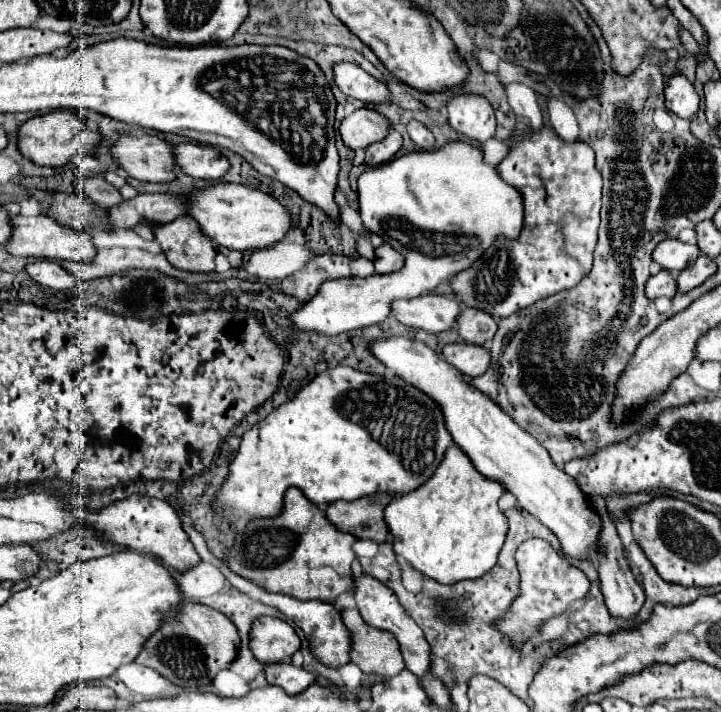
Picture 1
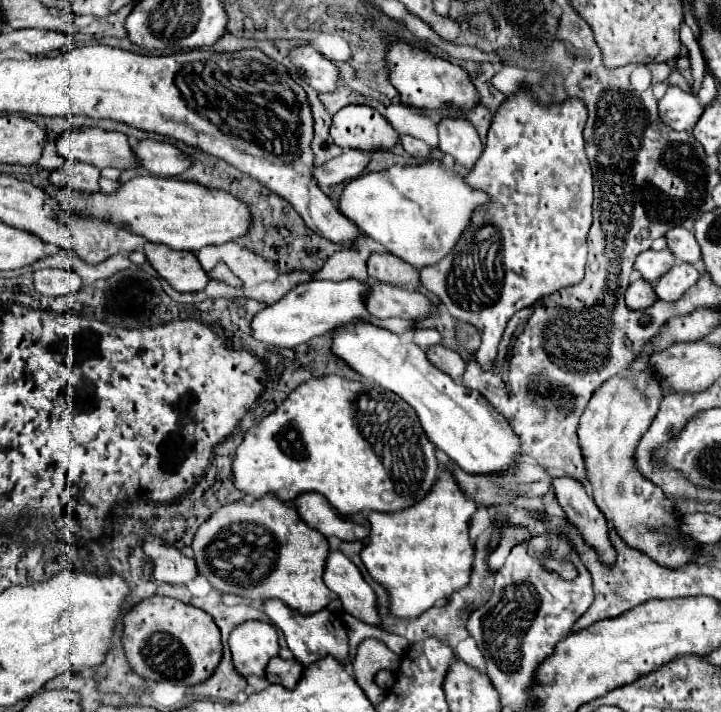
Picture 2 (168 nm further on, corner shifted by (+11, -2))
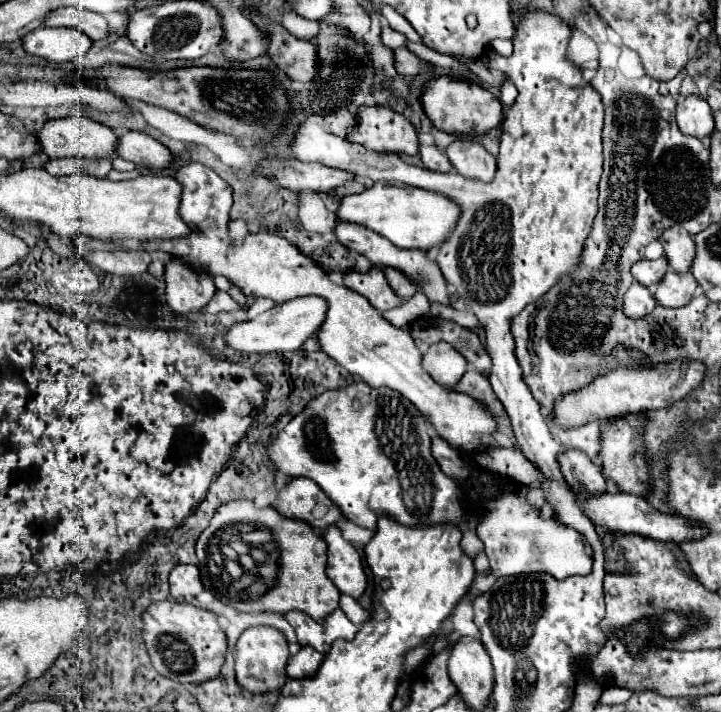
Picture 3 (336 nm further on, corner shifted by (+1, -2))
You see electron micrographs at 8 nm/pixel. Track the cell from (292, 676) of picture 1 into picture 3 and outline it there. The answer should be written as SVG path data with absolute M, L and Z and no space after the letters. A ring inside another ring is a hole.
M302 647L298 655L290 657L288 665L286 665L286 675L290 679L304 679L304 677L312 677L318 671L318 665L322 663L324 655L318 653L316 649L310 647Z

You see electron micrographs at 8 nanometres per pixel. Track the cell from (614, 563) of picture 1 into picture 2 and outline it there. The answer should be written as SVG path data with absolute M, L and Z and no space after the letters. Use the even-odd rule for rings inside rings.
M568 475L552 479L552 487L568 521L572 521L584 535L586 543L590 543L598 551L600 561L604 565L612 565L612 561L616 559L616 553L608 537L606 517L596 507L586 487L578 479Z

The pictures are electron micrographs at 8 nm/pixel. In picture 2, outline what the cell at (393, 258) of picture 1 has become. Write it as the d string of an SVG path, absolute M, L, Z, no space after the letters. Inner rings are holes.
M372 253L368 259L368 275L370 279L378 279L380 283L390 285L420 285L418 271L394 255Z

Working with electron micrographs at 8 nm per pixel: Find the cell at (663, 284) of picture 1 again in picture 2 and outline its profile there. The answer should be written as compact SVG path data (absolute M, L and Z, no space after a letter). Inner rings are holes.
M638 279L638 281L630 283L630 287L624 293L624 299L626 299L628 309L642 311L656 301L656 293L654 293L654 287L648 285L648 281L644 283L642 279Z

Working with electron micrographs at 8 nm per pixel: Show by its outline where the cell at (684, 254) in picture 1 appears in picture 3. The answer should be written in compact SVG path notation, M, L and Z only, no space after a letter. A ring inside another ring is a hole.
M660 257L656 261L638 261L632 265L632 275L638 283L646 285L652 289L652 285L656 285L658 281L662 281L662 277L666 275L668 271L668 263L666 263L666 257Z

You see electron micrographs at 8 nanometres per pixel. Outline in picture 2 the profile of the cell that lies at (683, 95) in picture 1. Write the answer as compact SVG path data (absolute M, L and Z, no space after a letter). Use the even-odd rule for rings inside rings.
M668 87L666 95L658 103L660 119L674 131L690 131L698 123L704 107L698 97L682 91L680 87Z

